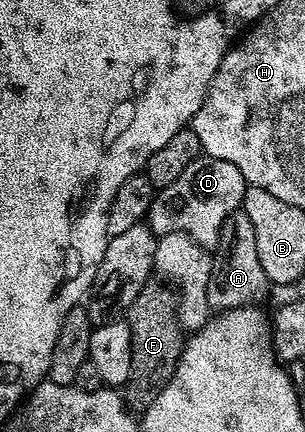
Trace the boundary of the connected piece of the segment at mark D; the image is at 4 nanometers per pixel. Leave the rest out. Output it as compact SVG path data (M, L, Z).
M208 157L196 159L191 161L191 165L187 165L187 169L183 169L176 181L171 181L171 185L160 188L154 194L153 203L149 206L147 225L158 237L182 231L200 247L216 248L223 221L227 221L229 214L241 207L246 186L243 173L239 173L239 169L231 165L231 161Z

